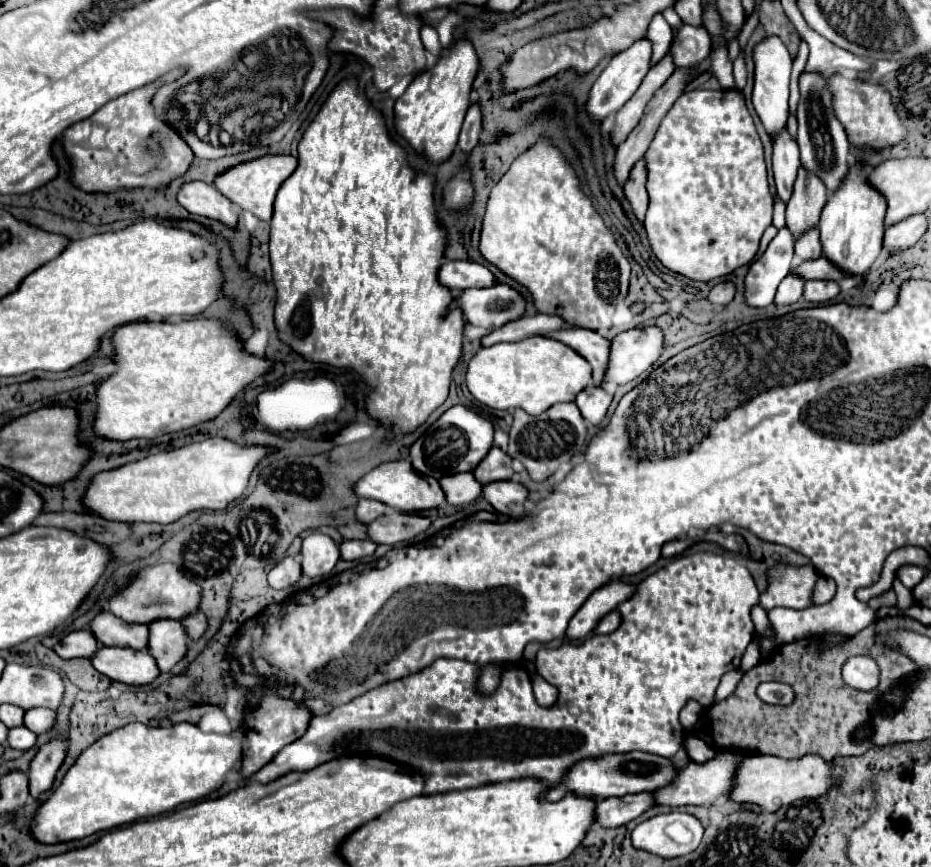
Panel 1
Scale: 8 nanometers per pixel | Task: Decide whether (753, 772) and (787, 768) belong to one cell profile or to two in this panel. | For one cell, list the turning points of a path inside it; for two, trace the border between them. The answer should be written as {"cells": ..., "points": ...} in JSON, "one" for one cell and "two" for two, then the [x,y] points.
{"cells":"one","points":[[769,772]]}

